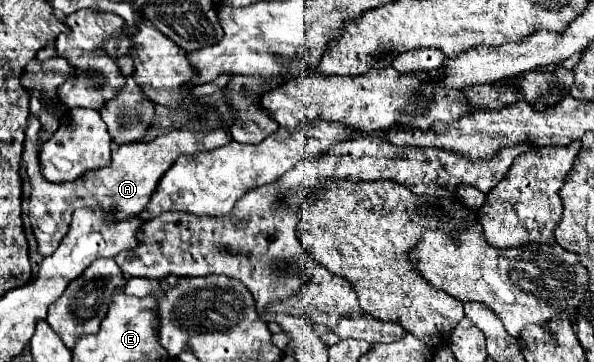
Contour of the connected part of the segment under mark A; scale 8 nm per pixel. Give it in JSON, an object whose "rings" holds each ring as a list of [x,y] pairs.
{"rings":[[[35,116],[29,120],[27,136],[29,140],[25,142],[25,152],[23,152],[23,162],[27,164],[27,174],[31,180],[31,196],[29,196],[29,220],[31,228],[37,238],[37,248],[41,256],[49,256],[55,252],[63,236],[69,232],[71,216],[78,208],[99,208],[105,212],[107,220],[121,220],[129,218],[133,214],[139,214],[151,194],[157,188],[159,178],[173,166],[173,162],[183,156],[183,154],[199,154],[199,152],[209,152],[215,150],[217,146],[223,146],[229,142],[229,134],[223,130],[209,130],[209,132],[189,132],[189,130],[169,130],[167,134],[159,136],[153,142],[135,142],[135,144],[125,144],[117,146],[111,156],[111,166],[95,170],[93,174],[89,172],[85,178],[65,184],[51,184],[45,182],[45,178],[39,172],[37,164],[37,134],[39,134],[39,122]]]}

